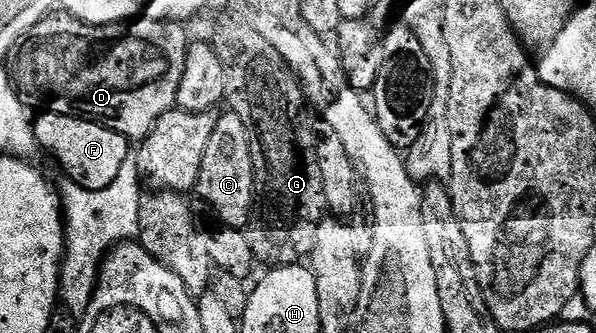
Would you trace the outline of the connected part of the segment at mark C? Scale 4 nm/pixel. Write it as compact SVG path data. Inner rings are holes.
M224 112L214 124L214 133L206 143L206 152L202 156L202 172L196 181L195 193L199 201L208 205L209 211L220 217L219 221L235 230L244 230L252 221L256 205L256 177L254 160L250 152L250 140L246 124L237 114Z

